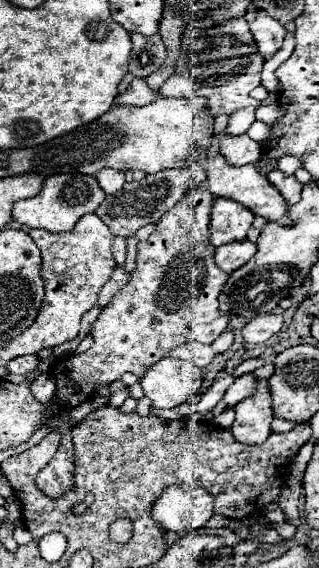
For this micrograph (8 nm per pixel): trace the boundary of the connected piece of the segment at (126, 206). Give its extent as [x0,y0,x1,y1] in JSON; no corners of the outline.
[97,164,205,236]

